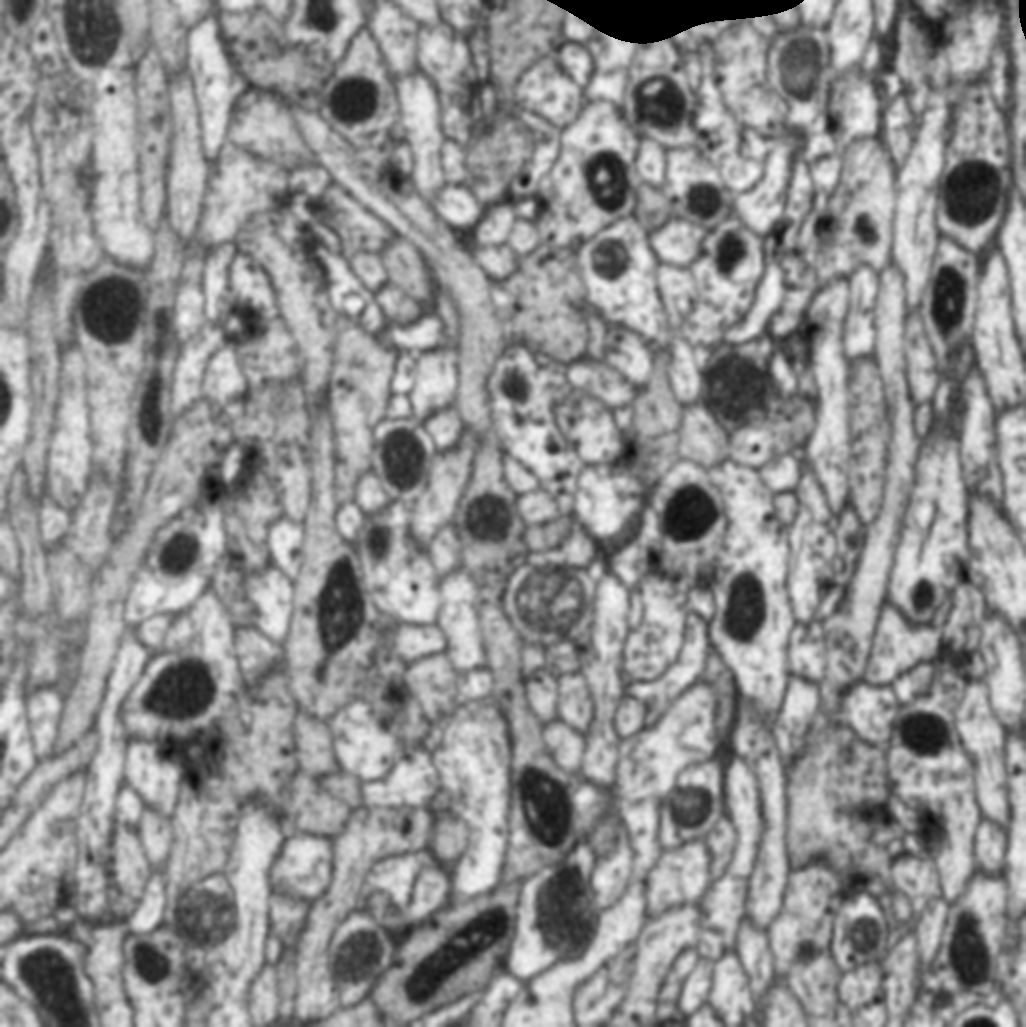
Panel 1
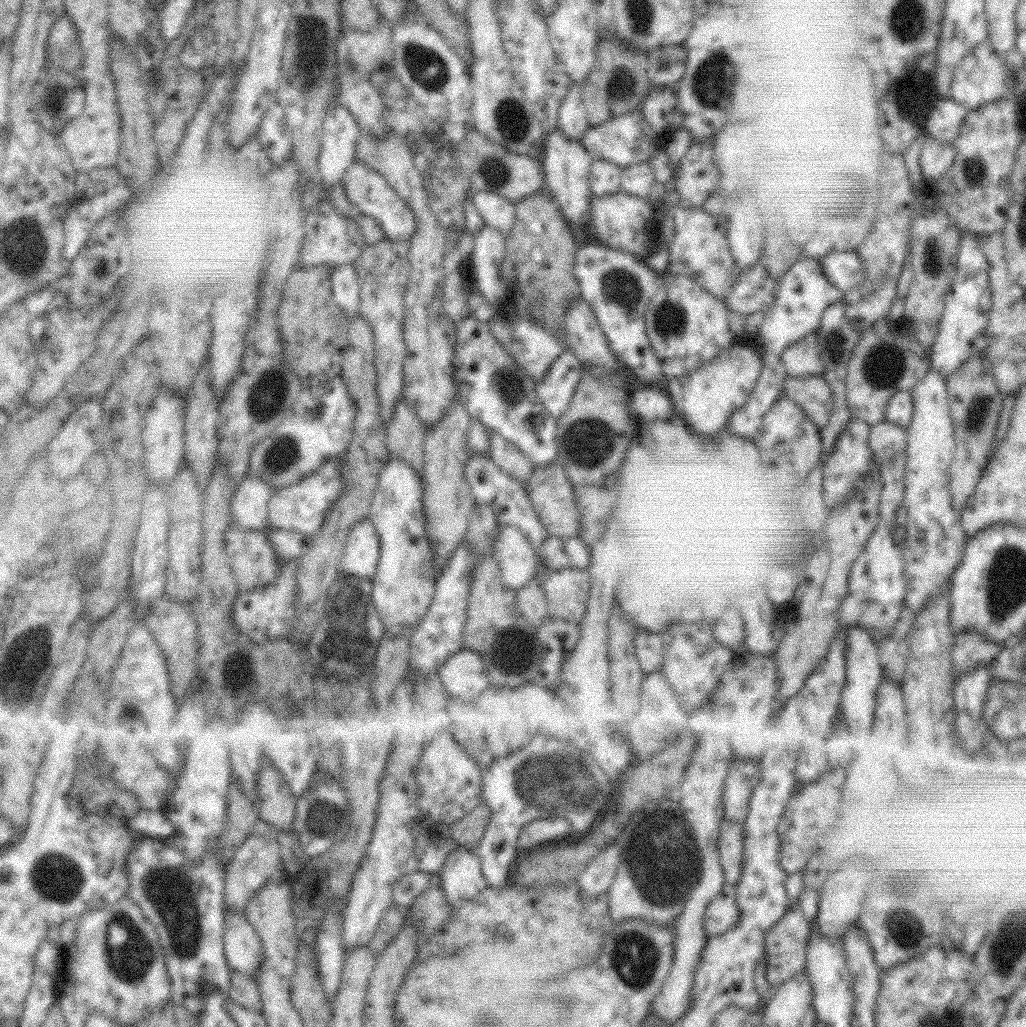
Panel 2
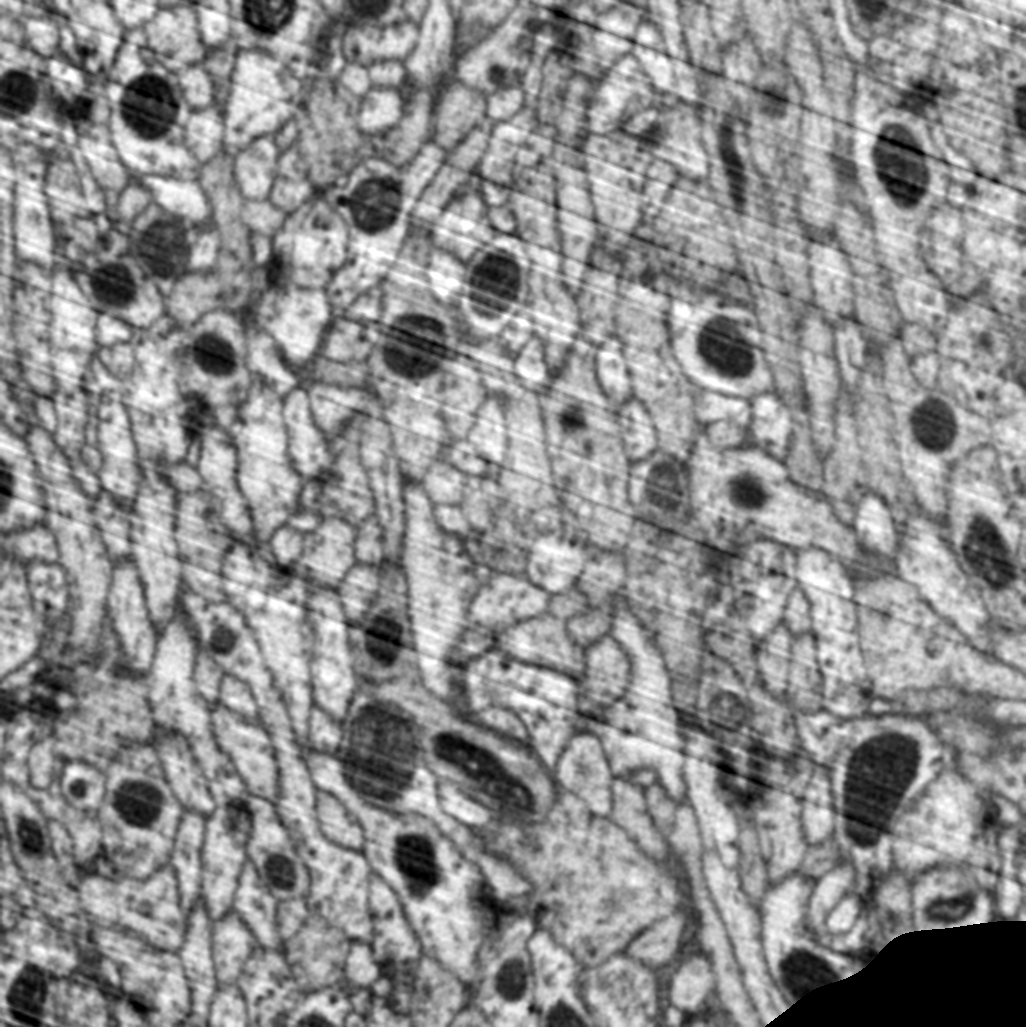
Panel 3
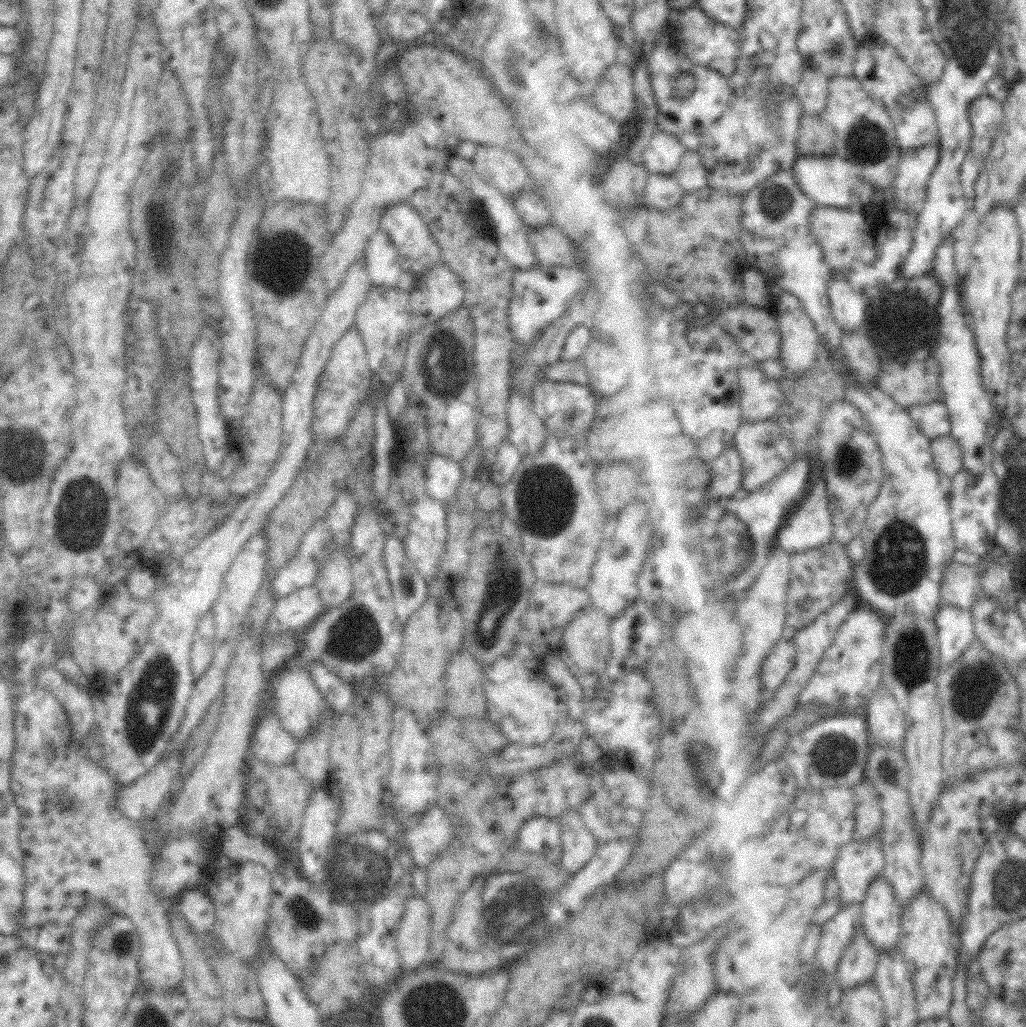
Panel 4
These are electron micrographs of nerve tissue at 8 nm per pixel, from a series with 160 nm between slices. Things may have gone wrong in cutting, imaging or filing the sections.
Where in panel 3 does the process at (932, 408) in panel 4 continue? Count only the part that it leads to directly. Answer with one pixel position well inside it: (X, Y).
(110, 329)

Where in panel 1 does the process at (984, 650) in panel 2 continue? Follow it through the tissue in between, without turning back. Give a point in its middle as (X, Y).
(897, 646)

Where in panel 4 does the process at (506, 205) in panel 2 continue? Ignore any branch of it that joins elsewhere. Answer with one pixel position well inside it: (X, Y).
(530, 207)

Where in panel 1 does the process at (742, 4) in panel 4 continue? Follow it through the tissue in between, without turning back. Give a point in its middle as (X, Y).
(574, 58)

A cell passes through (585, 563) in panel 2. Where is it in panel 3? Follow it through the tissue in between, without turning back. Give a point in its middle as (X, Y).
(463, 457)

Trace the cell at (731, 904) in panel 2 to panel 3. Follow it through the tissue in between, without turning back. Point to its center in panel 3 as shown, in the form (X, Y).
(337, 823)

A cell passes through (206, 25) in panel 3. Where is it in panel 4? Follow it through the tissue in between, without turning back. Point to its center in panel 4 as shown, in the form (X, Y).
(814, 91)

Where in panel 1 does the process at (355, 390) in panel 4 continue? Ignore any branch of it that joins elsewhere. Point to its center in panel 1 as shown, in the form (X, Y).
(187, 390)

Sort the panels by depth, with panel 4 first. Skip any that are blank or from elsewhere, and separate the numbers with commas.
4, 1, 3, 2

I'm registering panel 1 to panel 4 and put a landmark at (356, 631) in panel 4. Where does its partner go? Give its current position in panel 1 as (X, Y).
(192, 671)

